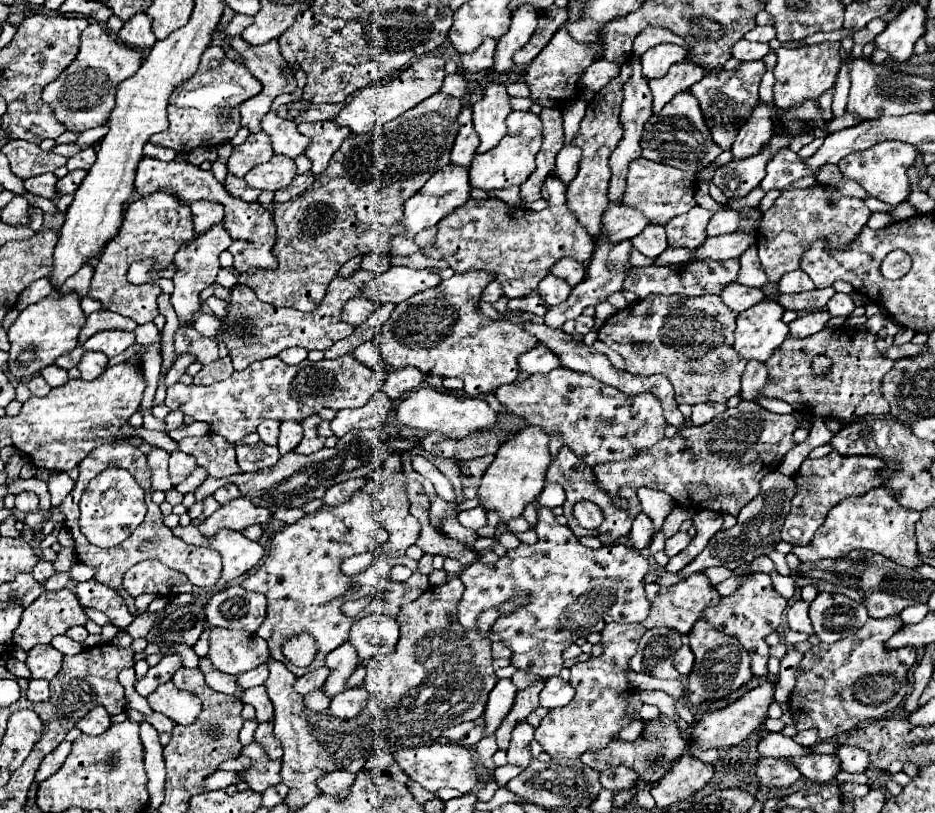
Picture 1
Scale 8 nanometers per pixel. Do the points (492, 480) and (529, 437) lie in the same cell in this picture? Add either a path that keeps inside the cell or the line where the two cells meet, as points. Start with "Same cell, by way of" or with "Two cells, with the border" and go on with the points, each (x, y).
Same cell, by way of (493, 481)

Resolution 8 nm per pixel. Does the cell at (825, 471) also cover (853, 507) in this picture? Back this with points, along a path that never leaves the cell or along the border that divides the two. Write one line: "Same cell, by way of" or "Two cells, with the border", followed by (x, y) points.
Two cells, with the border (811, 542), (816, 530), (822, 526), (828, 512), (836, 504), (839, 504), (846, 498), (863, 496), (870, 492), (870, 490), (885, 487)

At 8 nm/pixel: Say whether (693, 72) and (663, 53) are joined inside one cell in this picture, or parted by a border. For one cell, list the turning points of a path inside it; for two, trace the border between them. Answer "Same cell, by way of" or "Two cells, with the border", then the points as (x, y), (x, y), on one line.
Two cells, with the border (649, 81), (653, 79), (663, 78), (668, 73), (668, 70), (674, 64), (677, 64), (678, 62), (685, 60), (687, 57)

